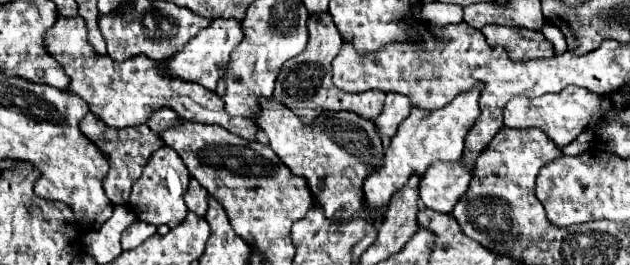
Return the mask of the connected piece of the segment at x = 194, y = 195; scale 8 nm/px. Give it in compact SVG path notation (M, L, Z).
M194 178L190 180L190 186L186 190L186 206L190 212L198 214L200 218L206 216L206 206L208 206L208 192L206 188L202 188L198 182L194 182Z

